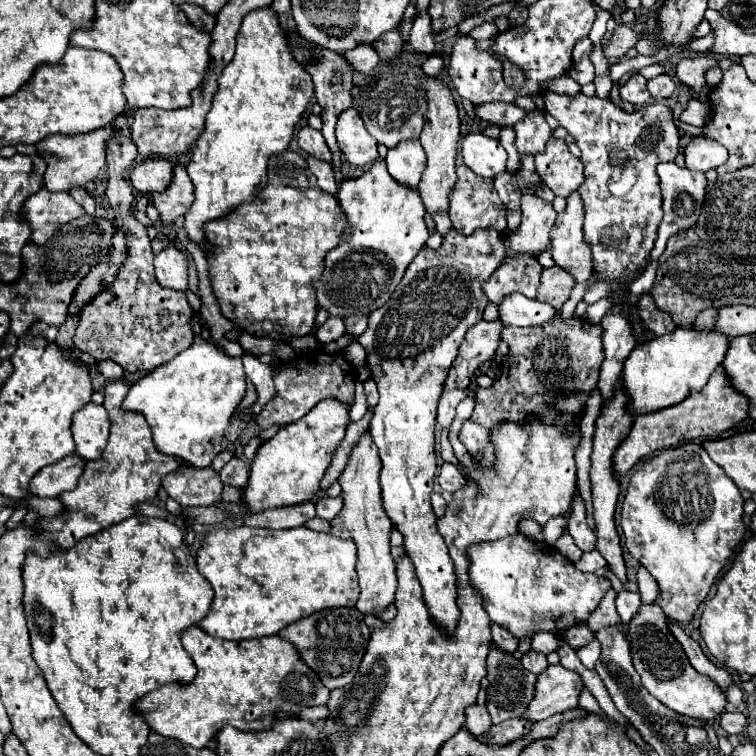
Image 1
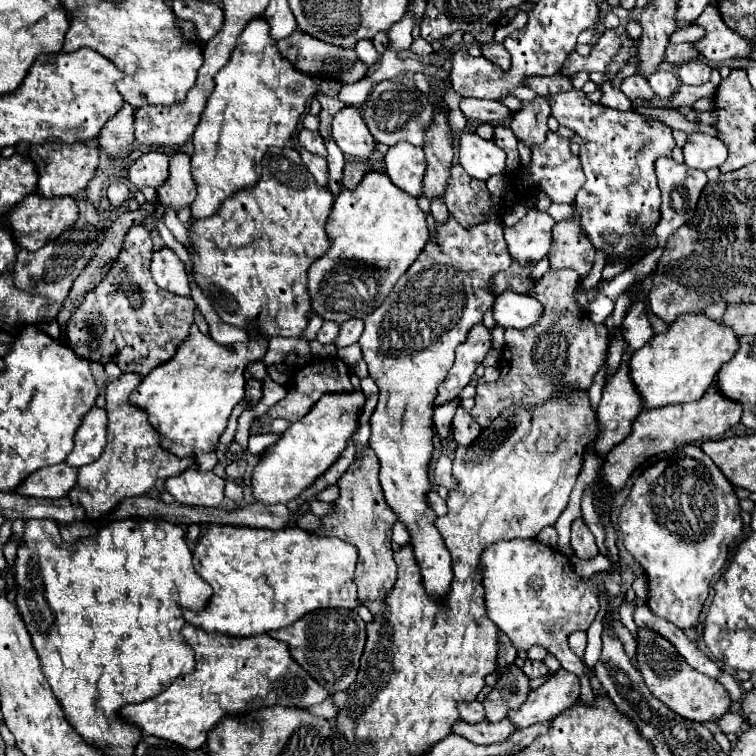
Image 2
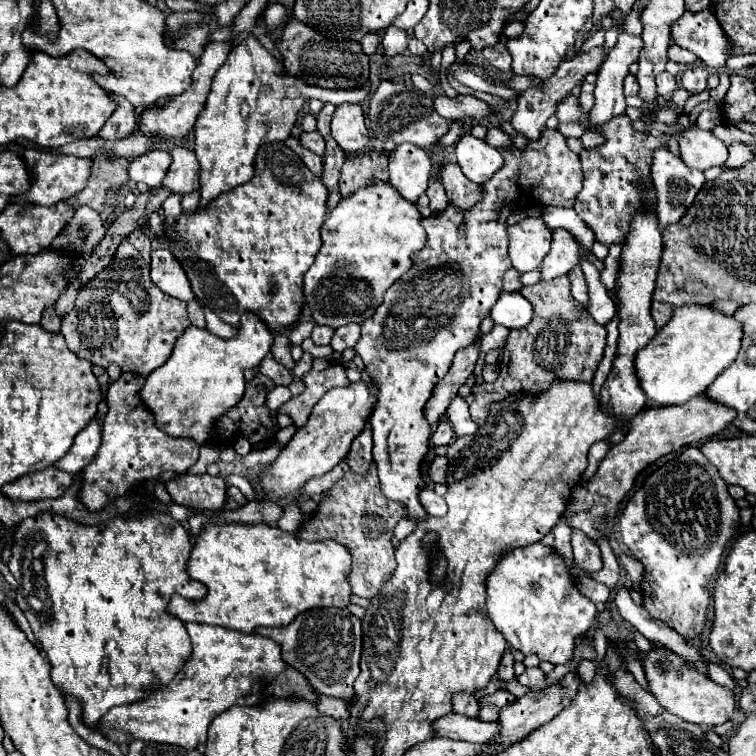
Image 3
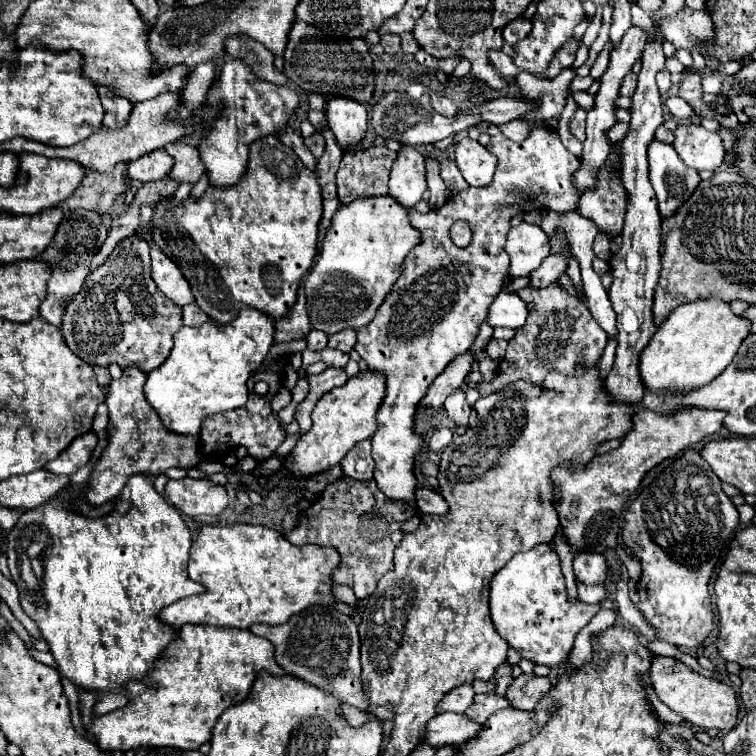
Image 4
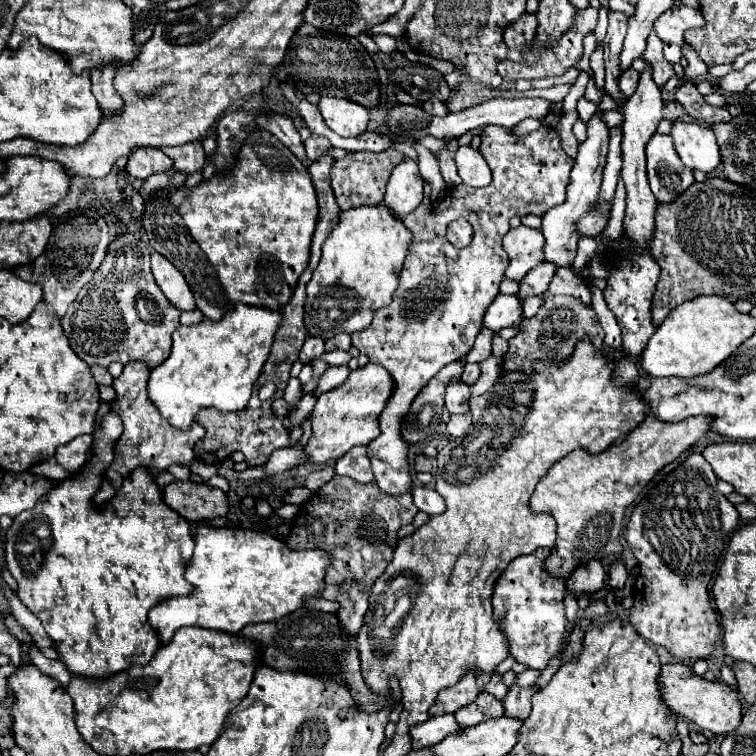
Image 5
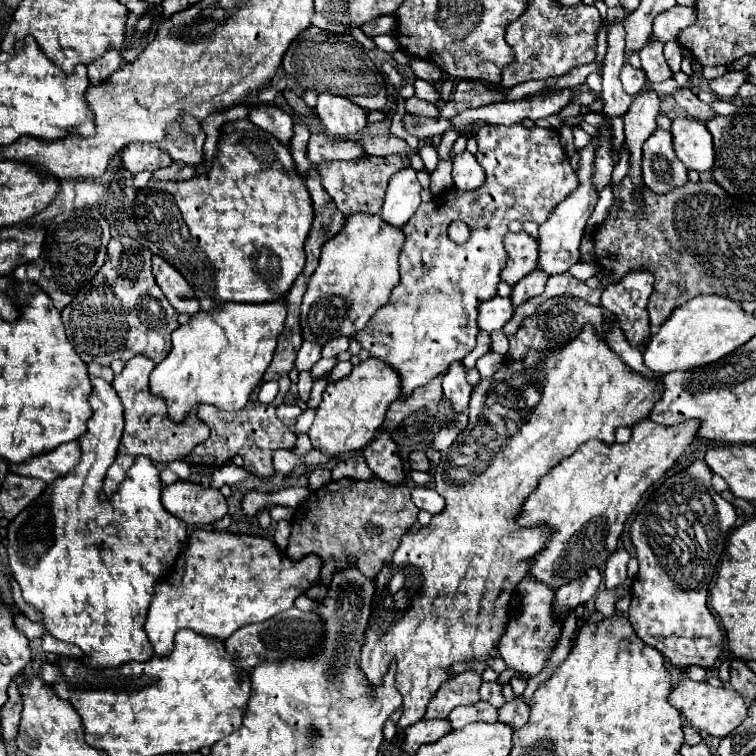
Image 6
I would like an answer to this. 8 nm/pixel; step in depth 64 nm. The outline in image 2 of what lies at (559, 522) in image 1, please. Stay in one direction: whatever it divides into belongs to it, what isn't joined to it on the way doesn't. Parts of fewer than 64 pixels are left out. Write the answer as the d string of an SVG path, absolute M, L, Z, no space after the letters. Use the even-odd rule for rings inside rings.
M548 526L548 528L544 528L540 534L538 534L538 540L542 542L542 544L548 544L548 546L556 546L558 544L558 532L556 532L556 528L554 526Z

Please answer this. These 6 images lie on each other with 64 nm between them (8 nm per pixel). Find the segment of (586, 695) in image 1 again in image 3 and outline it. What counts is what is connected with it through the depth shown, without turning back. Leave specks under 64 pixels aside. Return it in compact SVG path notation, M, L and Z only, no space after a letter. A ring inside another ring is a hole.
M588 660L581 661L577 668L577 673L585 684L589 684L596 675L595 662Z

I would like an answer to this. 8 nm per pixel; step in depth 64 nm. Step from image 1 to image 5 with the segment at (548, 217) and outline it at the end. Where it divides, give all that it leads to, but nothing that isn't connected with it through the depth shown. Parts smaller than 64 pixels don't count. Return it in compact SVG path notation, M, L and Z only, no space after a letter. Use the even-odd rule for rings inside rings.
M512 228L504 236L504 250L508 252L510 266L506 268L506 278L522 280L532 268L544 260L544 234L538 228Z

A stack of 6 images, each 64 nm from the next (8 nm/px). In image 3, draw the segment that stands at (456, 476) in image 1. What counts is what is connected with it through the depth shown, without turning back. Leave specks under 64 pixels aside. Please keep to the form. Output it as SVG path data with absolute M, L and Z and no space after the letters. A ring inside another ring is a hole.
M436 456L430 464L430 476L436 484L446 484L446 472L448 472L448 458Z

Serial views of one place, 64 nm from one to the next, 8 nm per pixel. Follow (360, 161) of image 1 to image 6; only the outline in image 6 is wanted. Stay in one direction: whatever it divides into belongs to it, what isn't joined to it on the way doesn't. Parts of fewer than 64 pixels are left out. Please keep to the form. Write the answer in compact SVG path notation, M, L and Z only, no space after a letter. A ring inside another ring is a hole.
M322 92L318 96L314 110L316 110L320 122L324 124L324 128L330 132L330 136L354 138L368 124L364 108L360 108L340 96L332 96L330 92Z

